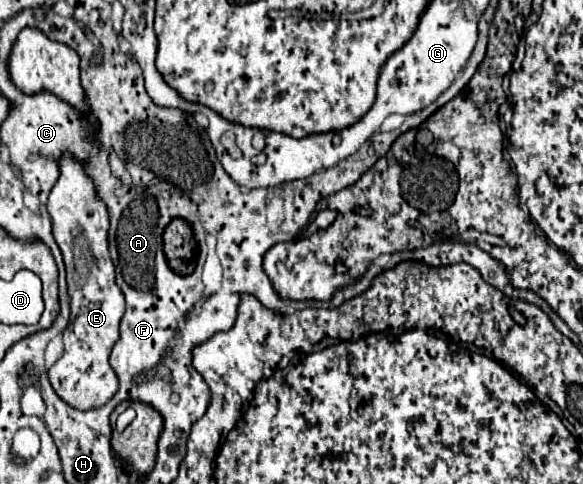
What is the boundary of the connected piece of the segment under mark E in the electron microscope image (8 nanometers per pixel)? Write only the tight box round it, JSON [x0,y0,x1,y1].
[47,154,125,410]

